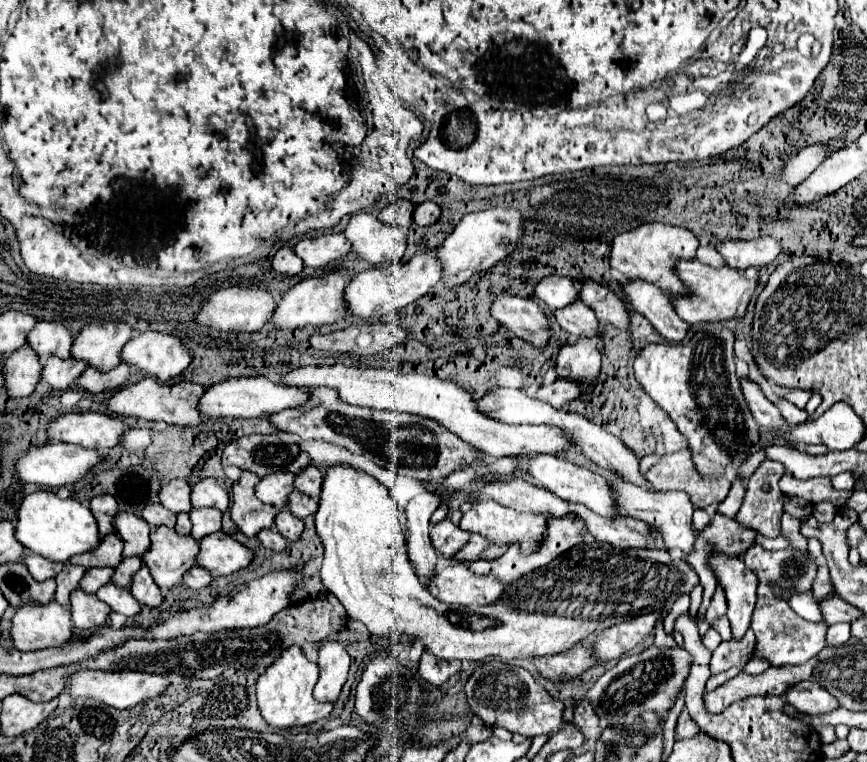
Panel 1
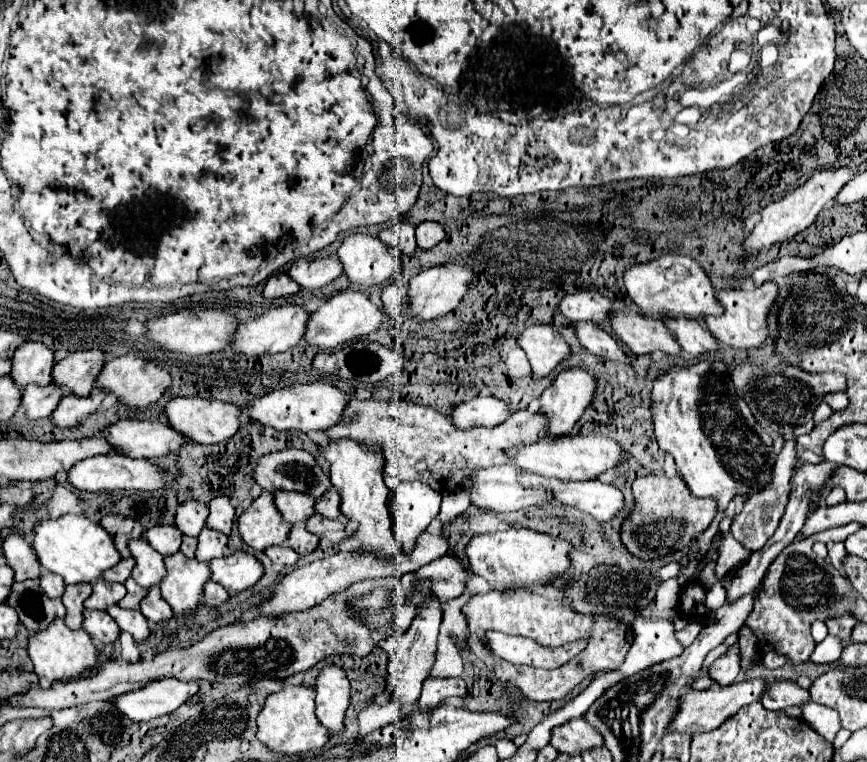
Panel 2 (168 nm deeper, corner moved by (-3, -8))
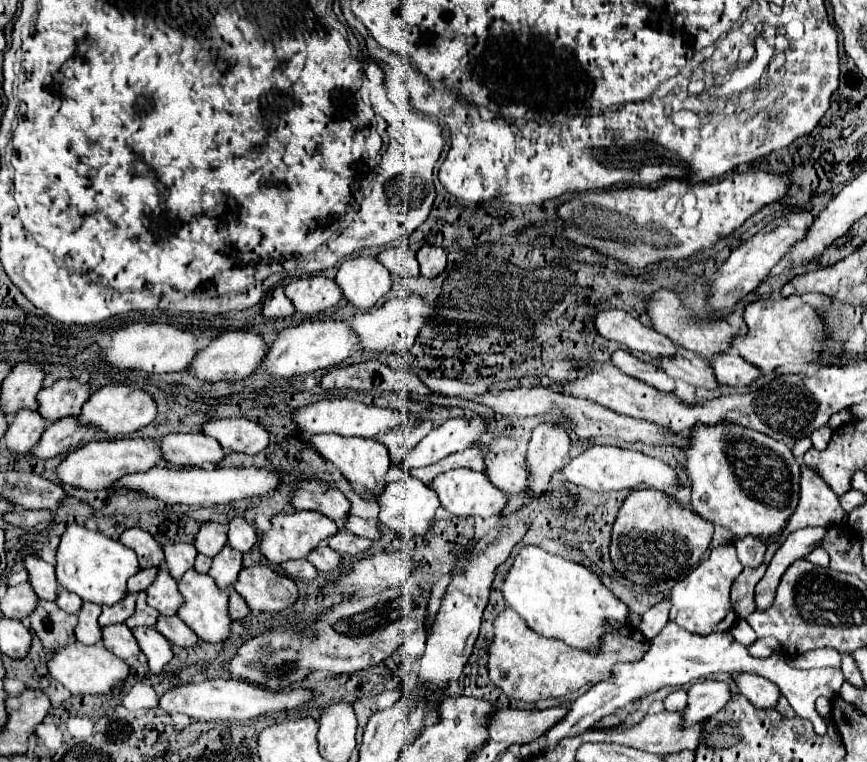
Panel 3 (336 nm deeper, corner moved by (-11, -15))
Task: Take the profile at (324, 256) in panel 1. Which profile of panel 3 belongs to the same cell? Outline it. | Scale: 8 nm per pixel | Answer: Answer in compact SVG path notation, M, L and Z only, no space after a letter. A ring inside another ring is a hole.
M305 277L295 279L285 287L285 295L301 315L317 315L341 299L341 289L333 279L327 277Z

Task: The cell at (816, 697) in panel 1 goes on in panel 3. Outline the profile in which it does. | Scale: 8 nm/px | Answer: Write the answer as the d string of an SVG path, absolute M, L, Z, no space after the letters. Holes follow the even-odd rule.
M733 673L733 681L739 693L743 693L755 707L767 709L777 705L777 699L781 695L779 687L775 687L765 677L753 675L753 673Z

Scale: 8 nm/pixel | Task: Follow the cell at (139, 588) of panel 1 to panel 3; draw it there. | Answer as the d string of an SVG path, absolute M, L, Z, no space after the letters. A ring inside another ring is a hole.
M177 615L175 617L159 617L157 625L155 625L173 645L177 647L183 647L183 649L189 649L189 647L197 647L199 643L199 637L195 635L195 631L191 631Z

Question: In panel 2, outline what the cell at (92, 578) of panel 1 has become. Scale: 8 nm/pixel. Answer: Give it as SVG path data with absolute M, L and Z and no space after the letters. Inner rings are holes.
M99 578L93 584L93 594L85 600L85 608L91 610L105 610L113 604L117 604L125 596L125 586L123 584L113 584L103 578Z

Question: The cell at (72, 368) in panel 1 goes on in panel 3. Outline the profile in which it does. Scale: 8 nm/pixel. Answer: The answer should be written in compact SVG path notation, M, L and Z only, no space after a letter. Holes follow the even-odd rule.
M19 411L17 415L9 417L7 431L3 435L3 443L9 453L25 455L31 447L37 445L41 433L47 427L47 419L43 419L37 411Z

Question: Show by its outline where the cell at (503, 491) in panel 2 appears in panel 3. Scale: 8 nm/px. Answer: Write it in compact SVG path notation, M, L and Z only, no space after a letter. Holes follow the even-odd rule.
M453 469L453 471L441 473L427 487L431 487L437 493L441 507L457 517L499 515L499 511L503 511L503 505L507 501L507 493L499 491L483 473L477 473L471 469Z

